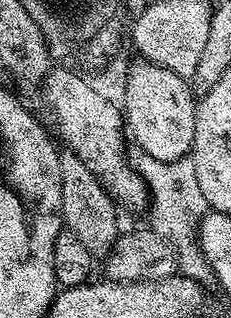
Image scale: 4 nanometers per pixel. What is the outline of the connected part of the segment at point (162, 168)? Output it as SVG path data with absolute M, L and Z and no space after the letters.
M132 146L129 151L129 162L147 185L149 212L151 211L150 230L158 231L164 237L183 235L190 227L192 230L207 214L209 208L205 201L205 193L201 193L197 169L193 169L191 158L184 157L166 163L157 161L157 157L149 157L149 153L145 153L140 147Z

